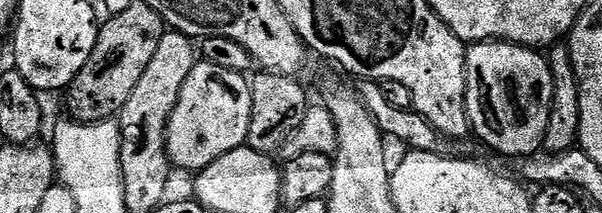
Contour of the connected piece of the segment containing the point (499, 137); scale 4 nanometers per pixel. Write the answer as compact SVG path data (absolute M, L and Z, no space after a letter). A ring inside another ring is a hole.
M477 41L469 44L467 51L464 102L471 132L477 133L494 152L505 153L508 157L527 159L541 152L552 98L552 76L547 56L524 45L512 45L509 41Z

